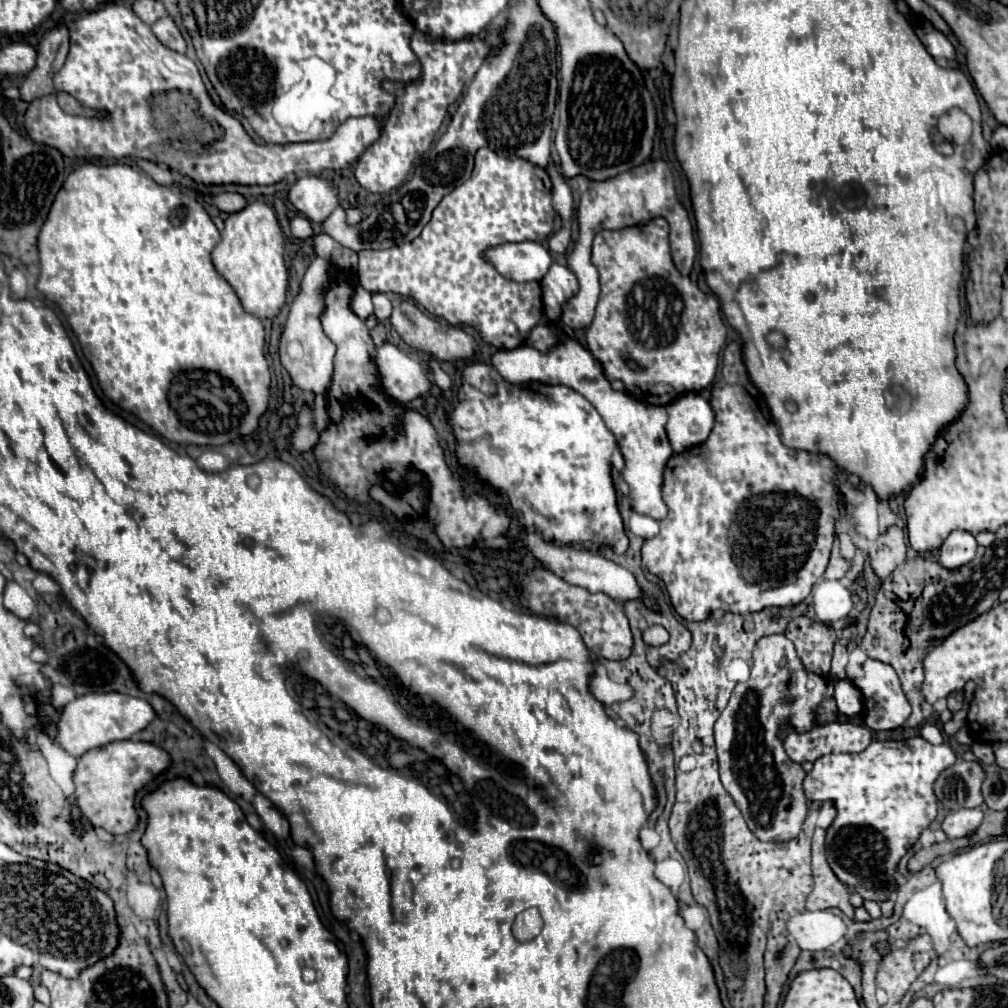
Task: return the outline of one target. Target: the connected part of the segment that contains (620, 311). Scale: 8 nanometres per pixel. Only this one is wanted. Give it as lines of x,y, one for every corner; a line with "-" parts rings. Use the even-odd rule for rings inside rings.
655,218
651,222
647,222
645,226
633,226
633,228
623,228
623,230
603,230
595,236
593,240
593,254
591,254
591,262
599,272
599,282
601,282
601,296
599,296
599,304
595,310
595,318
593,324
587,330
587,348
591,350
591,354
595,356
595,360
603,366
605,376
613,382
613,380
623,380
625,390
635,396
637,400
645,402
645,404
653,404
653,406
667,406
671,404
675,398
687,394
687,392
703,392
713,380
715,380
715,372
717,372
717,364
719,364
719,352
725,346
725,324
721,320
721,312
719,312
719,304
713,302
711,296
703,294
687,276
681,276
681,272
675,268
673,258
671,258
671,250
669,250
669,224
665,218
-
625,358
633,360
641,372
635,372
633,368
629,368
629,364
625,364

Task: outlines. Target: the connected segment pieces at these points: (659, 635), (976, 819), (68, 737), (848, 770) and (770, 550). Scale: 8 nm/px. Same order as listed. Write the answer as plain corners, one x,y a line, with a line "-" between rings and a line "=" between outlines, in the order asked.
651,626
643,632
643,640
655,640
655,646
661,646
669,640
669,632
663,626
=
981,808
955,810
945,816
941,828
947,834
947,838
963,838
963,836
971,836
979,828
981,820
983,820
=
91,692
85,696
79,696
77,700
69,702
55,726
55,740
73,756
81,756
91,748
105,746
115,740
129,740
133,734
145,730
151,720
155,718
155,710
151,704
143,698
133,698
119,692
=
921,736
901,738
901,740
873,740
863,752
857,754
829,754
815,760
813,770
807,774
803,788
807,800
833,800
837,808
837,818
827,828
827,862
835,876
857,892
863,900
885,902
893,900
891,888
895,886
895,874
899,860
917,842
921,832
937,816
937,798
933,794
933,784
941,770
951,766
959,756
955,750
943,742
939,746
929,744
=
737,342
729,344
725,350
721,380
713,386
711,406
713,406
715,414
719,412
719,420
715,420
715,428
711,430
709,438
699,446
691,446
691,448
683,450
681,454
673,454
667,462
665,482
663,482
663,500
669,508
669,514
665,520
659,522
659,528
661,528
659,534
655,538
647,538
643,542
643,548
641,548
641,566
665,582
665,588
669,592
669,598
671,598
675,612
687,622
707,620
711,616
711,612
715,612
715,610
733,612
733,614
751,614
751,612
759,612
759,610
769,608
769,606
795,606
795,604
799,604
801,600
805,600
809,596
813,584
823,576
827,562
829,562
831,548
833,548
833,538
835,538
835,518
837,518
837,508
833,506
835,504
835,492
833,492
833,486
823,480
825,476
833,474
833,462
821,454
795,452
795,450
783,446
783,442
779,440
777,426
769,414
769,408
767,408
763,396
759,394
759,390
751,384
751,380
747,376
747,370
743,366
741,350
739,350

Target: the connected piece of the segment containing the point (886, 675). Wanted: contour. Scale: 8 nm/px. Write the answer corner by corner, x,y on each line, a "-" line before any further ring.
867,660
865,662
865,676
853,682
861,694
863,694
863,724
875,732
883,730
893,730
899,728
911,714
911,706
901,690
899,678
895,670
889,664
877,662
877,660

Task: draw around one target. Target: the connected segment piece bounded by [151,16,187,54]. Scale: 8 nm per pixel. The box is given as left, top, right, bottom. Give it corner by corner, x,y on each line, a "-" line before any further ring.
165,16
165,18
161,18
161,20
157,20
153,26
151,26
151,30
153,30
153,34
157,36
157,40
163,44
163,46
167,46
167,48
171,48
171,50
175,50
175,52
185,52
185,40
183,40
183,36
181,36
181,32
179,32
179,28
175,26
175,22
169,18
169,16

